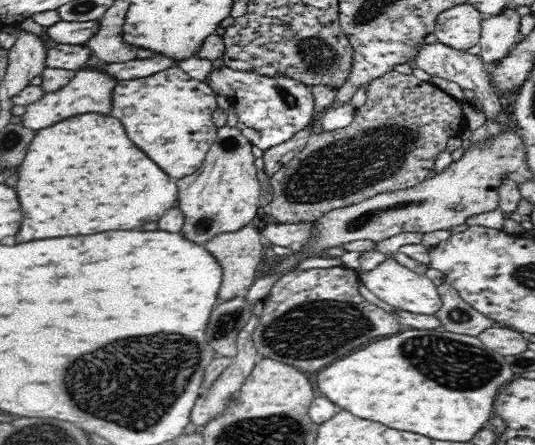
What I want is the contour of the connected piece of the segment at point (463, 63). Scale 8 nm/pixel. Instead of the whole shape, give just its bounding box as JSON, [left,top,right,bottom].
[416,42,503,118]

